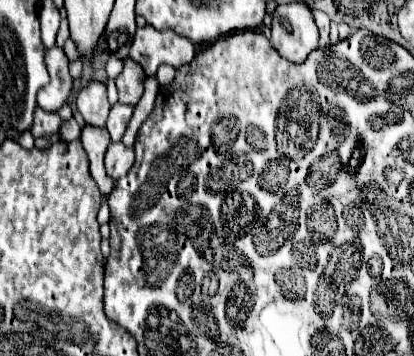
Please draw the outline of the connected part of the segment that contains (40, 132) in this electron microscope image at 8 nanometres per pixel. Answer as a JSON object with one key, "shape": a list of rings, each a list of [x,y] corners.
{"shape":[[[37,107],[35,119],[33,119],[33,125],[29,131],[33,133],[33,137],[49,137],[49,135],[57,133],[59,127],[61,127],[61,119],[57,113],[47,113]]]}

